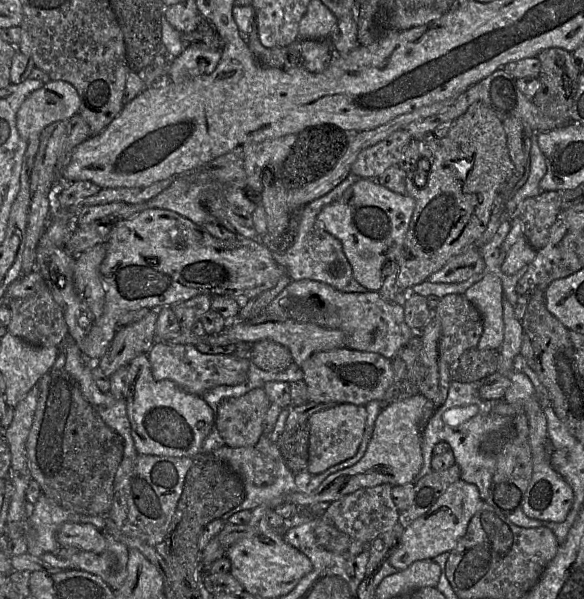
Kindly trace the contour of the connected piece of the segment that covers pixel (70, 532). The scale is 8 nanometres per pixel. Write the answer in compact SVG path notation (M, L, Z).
M63 523L57 530L56 540L60 546L74 546L93 553L101 553L106 547L102 531L88 523Z

